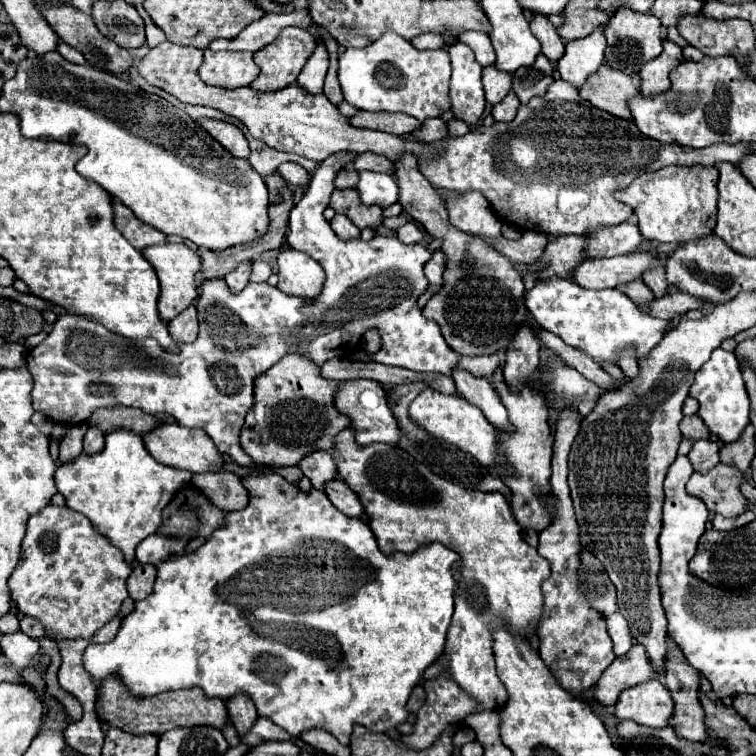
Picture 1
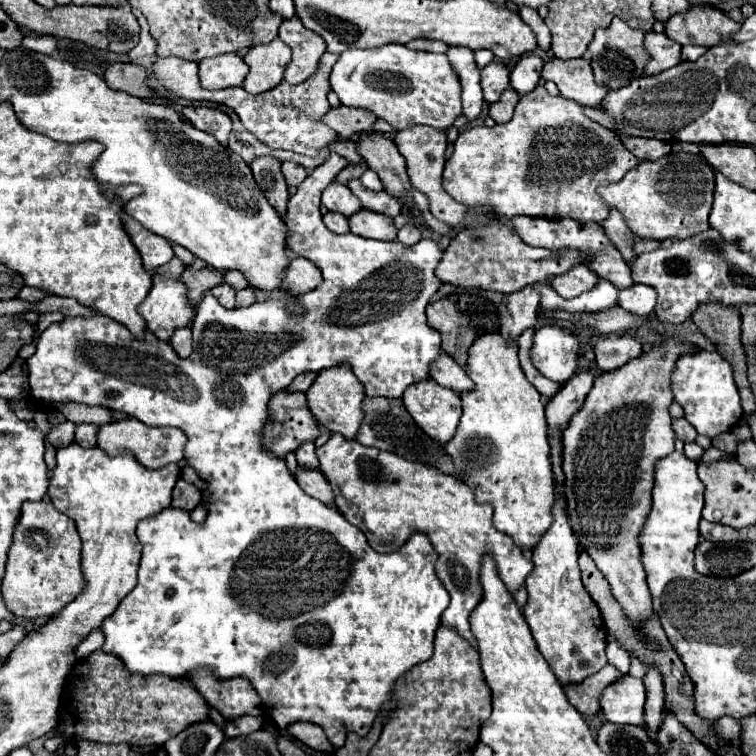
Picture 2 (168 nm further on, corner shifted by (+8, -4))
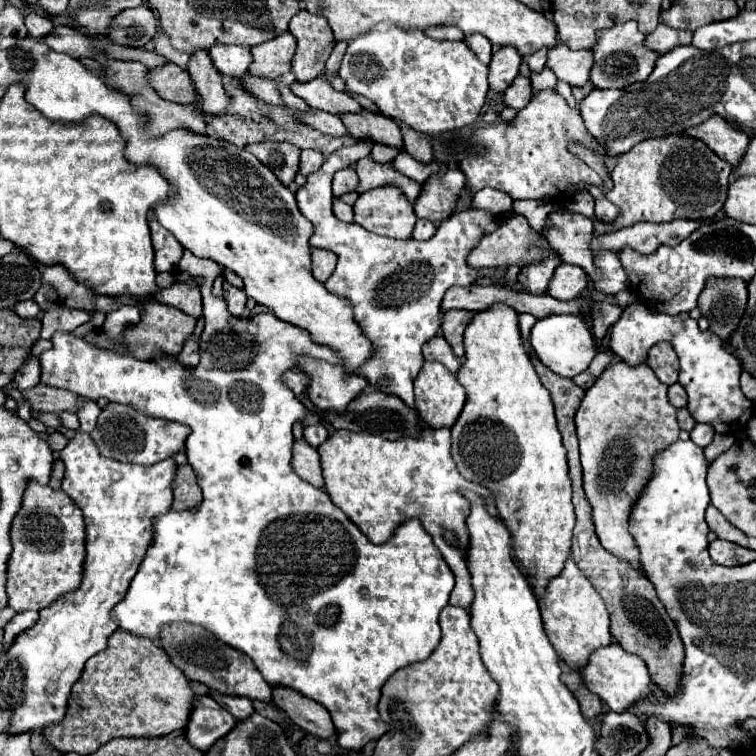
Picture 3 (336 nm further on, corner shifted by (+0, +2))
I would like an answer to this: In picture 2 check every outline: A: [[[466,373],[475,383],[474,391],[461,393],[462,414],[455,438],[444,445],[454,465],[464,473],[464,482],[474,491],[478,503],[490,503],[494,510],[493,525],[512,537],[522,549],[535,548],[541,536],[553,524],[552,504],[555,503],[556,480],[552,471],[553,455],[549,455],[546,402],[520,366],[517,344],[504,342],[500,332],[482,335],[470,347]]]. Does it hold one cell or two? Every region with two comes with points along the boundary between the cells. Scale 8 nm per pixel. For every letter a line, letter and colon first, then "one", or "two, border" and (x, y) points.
A: one

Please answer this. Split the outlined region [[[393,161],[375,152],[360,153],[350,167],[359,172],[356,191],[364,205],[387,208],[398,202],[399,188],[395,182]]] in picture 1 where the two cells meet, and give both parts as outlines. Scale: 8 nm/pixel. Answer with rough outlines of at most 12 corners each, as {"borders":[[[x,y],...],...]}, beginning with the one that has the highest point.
{"borders":[[[375,152],[360,153],[350,167],[357,172],[393,175],[393,161]],[[360,171],[356,187],[364,205],[398,202],[394,176]]]}

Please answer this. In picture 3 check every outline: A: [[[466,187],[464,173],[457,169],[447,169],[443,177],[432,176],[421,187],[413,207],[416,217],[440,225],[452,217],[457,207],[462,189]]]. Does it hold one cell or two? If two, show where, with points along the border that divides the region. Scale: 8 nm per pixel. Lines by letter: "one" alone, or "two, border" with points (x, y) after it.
A: one

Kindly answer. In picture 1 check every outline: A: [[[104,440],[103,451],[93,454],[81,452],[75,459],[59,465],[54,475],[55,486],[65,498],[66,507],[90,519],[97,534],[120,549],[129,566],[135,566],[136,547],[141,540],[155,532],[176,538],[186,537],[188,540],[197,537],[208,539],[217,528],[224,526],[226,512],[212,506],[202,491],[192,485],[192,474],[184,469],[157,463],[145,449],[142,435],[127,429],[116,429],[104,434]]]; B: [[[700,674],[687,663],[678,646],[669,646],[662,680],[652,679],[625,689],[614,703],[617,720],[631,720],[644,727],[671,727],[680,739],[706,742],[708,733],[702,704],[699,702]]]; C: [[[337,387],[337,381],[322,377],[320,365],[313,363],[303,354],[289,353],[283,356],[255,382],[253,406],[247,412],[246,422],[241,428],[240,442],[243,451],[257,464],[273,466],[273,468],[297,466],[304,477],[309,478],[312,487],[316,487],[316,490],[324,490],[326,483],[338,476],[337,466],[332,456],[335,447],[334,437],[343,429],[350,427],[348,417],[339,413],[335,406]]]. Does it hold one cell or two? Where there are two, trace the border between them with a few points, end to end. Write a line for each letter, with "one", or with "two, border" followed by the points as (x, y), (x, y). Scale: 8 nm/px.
A: two, border (191, 484), (189, 483), (180, 489), (161, 511), (161, 522), (156, 531)
B: two, border (662, 680), (661, 682), (670, 693), (674, 703), (667, 721), (668, 725)
C: two, border (331, 452), (313, 450), (295, 465)

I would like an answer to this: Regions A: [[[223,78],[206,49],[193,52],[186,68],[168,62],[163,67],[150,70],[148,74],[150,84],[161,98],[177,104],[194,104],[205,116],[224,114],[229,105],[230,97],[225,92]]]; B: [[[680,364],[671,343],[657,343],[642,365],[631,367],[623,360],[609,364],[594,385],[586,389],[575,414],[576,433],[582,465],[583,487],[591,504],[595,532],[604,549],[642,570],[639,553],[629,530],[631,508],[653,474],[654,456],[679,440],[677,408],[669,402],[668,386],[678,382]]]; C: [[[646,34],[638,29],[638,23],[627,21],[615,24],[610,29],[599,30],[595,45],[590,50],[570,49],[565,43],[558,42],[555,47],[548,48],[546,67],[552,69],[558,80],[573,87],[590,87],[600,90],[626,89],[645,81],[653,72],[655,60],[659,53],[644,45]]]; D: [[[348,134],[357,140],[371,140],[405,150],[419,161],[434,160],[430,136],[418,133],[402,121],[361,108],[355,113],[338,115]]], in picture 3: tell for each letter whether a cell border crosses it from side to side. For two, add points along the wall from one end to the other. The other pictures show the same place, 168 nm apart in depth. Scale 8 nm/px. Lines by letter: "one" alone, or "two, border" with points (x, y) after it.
A: two, border (186, 68), (185, 70), (197, 93), (198, 98), (194, 104)
B: two, border (646, 361), (654, 374), (667, 386)
C: two, border (590, 50), (593, 58), (588, 76), (590, 84)
D: two, border (396, 120), (401, 135), (404, 149)

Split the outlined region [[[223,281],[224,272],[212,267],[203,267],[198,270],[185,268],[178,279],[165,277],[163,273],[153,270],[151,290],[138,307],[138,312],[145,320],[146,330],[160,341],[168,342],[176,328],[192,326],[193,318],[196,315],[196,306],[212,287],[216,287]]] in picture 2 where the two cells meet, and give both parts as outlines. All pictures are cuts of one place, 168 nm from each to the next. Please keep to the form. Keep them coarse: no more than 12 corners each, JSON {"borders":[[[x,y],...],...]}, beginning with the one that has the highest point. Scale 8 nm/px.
{"borders":[[[212,267],[185,268],[180,278],[187,298],[198,306],[224,272]],[[152,271],[138,307],[146,330],[168,342],[192,326],[196,306],[181,278]]]}

